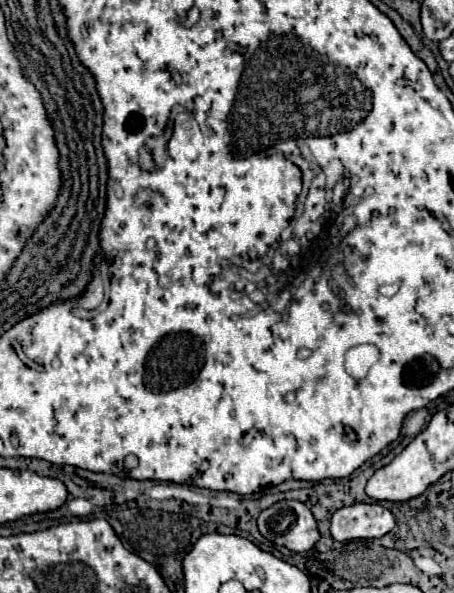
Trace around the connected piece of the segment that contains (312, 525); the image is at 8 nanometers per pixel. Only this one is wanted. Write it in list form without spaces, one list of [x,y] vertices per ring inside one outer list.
[[[281,500],[263,510],[257,526],[267,540],[293,552],[307,552],[319,540],[317,522],[311,510],[299,500]]]

